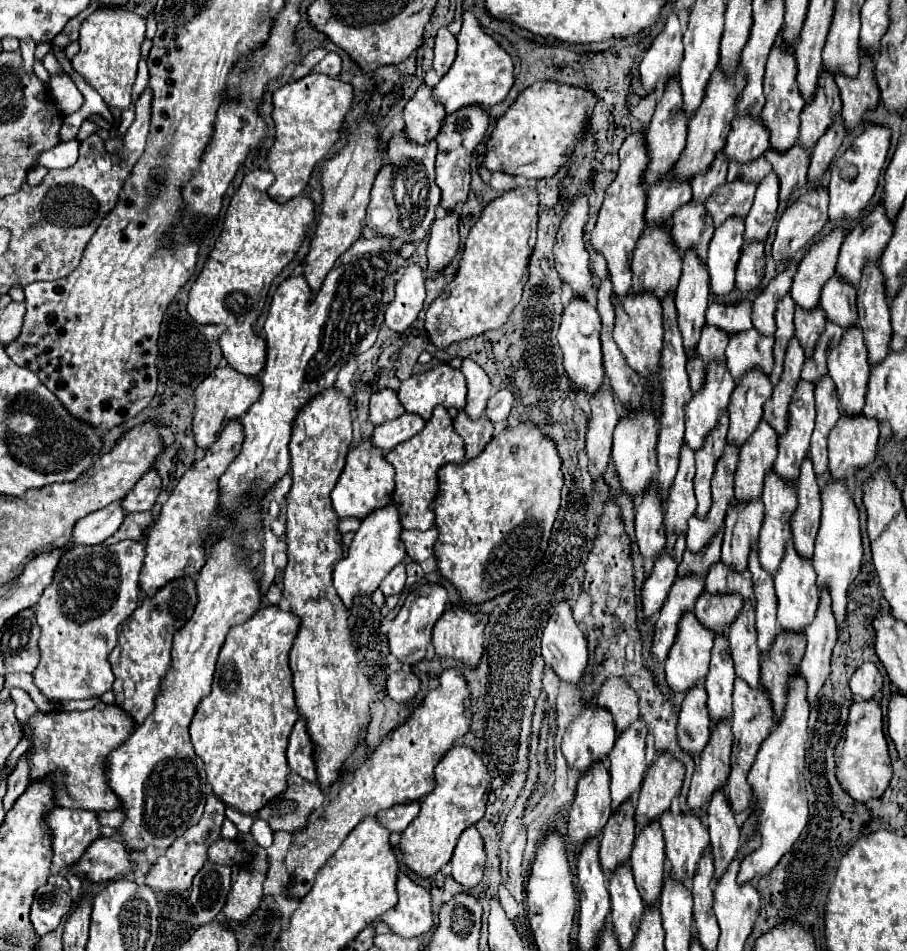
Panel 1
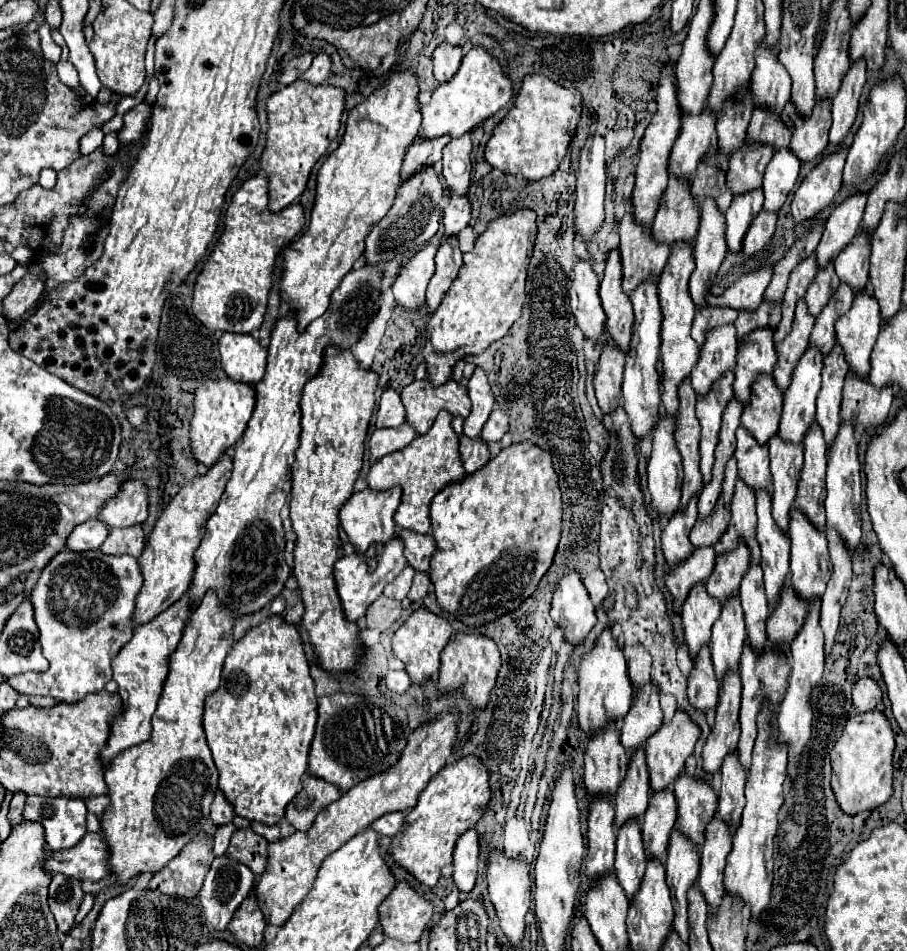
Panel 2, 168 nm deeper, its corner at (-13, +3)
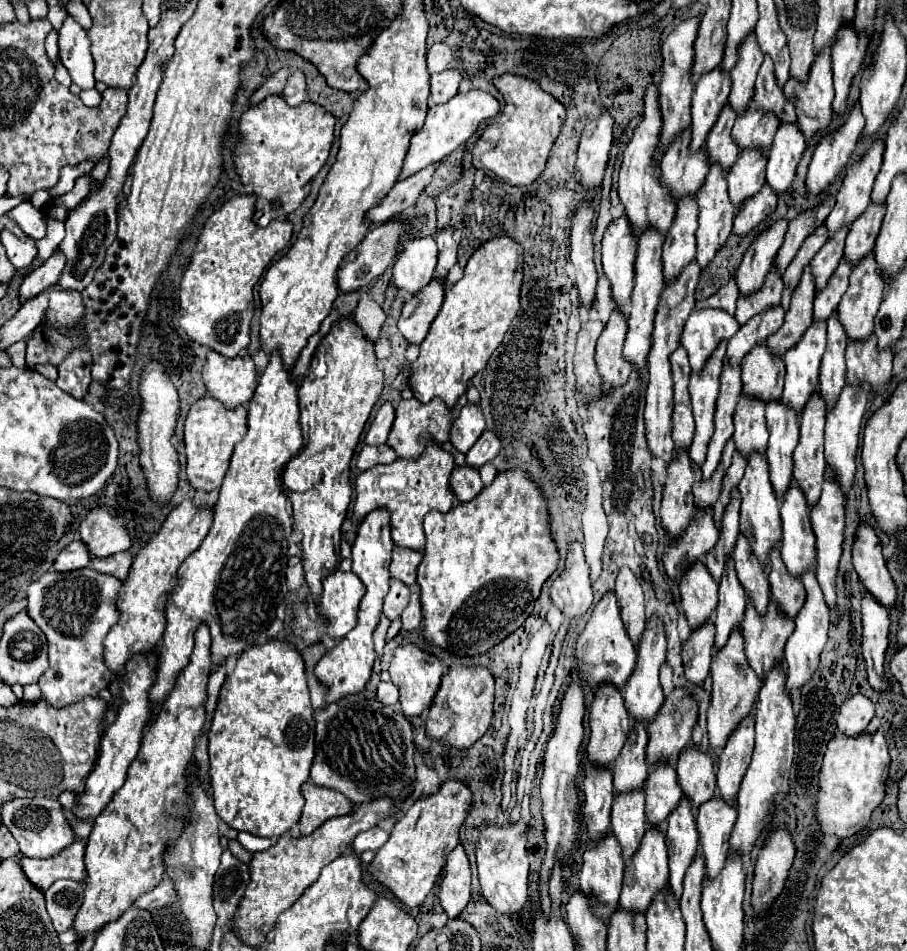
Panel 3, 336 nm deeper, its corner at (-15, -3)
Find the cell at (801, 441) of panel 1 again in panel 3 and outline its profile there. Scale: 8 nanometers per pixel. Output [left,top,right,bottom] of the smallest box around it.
[781,323,827,413]

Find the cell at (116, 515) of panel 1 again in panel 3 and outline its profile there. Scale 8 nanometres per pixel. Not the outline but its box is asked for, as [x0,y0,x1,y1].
[55,539,91,571]

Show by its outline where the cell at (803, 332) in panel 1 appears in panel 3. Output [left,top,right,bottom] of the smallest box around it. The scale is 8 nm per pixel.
[811,229,847,291]

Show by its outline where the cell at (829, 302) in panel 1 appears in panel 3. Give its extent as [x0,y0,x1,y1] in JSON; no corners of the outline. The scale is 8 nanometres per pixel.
[843,205,885,265]

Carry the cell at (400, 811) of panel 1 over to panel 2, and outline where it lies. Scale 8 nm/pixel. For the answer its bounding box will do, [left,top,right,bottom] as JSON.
[369,813,405,837]

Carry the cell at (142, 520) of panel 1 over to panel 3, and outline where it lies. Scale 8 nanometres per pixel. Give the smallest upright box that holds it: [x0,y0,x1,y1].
[91,551,133,579]

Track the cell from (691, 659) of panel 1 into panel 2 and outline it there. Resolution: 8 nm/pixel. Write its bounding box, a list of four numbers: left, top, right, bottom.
[681,583,721,659]

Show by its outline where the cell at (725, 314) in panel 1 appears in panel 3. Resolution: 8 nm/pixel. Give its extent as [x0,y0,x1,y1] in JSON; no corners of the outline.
[735,221,787,297]

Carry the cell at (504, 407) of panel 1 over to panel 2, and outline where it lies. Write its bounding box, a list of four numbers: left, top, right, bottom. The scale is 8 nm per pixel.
[481,411,509,443]

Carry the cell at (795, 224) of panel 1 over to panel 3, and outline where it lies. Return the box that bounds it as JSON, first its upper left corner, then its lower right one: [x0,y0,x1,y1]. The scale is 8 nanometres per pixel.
[805,105,865,197]

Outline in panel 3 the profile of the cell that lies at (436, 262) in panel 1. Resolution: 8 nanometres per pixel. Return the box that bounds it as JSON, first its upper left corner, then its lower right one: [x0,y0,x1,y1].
[397,281,447,343]

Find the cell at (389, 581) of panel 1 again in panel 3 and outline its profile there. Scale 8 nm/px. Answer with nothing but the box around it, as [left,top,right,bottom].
[383,577,411,621]

